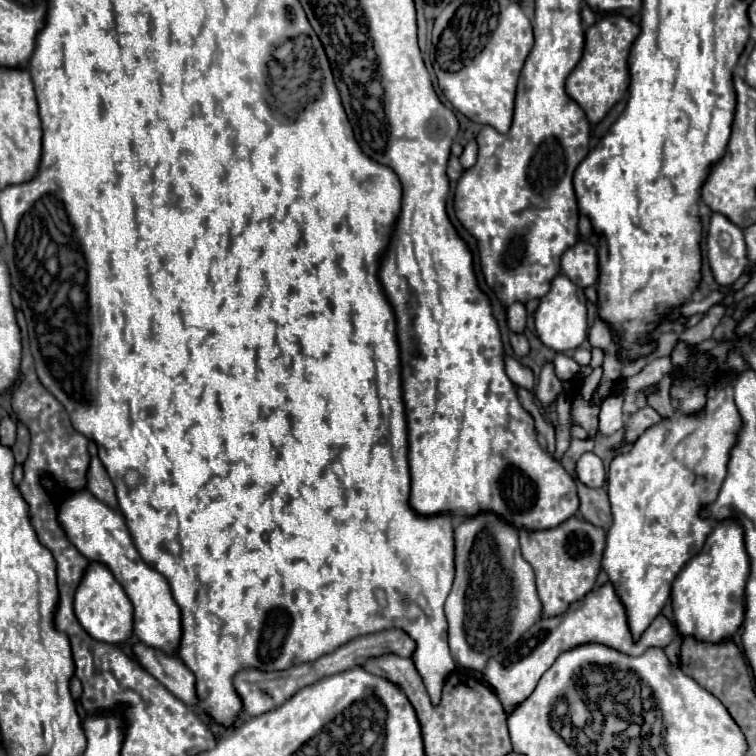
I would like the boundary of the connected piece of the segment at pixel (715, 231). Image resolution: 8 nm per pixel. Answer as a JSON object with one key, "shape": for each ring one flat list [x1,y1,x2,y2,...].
{"shape":[[712,214,708,228,708,260,720,286,732,286,748,266,744,234,722,214]]}

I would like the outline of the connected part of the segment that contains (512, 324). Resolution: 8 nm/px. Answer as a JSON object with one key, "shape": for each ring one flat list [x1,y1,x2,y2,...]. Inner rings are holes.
{"shape":[[516,302,506,310,506,324,508,324,510,332,516,332,516,334,524,332,524,328,526,328,526,308,524,308,524,304]]}

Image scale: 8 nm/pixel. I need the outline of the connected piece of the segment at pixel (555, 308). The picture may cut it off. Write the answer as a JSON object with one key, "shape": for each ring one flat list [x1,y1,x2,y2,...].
{"shape":[[558,274,550,290,544,298,540,298,540,306,534,314,536,322,536,332,538,338,542,340,544,346,556,350,556,352,566,352,566,350,576,350,584,340,586,340,586,304,584,304,584,290,578,288,570,278,564,274]]}

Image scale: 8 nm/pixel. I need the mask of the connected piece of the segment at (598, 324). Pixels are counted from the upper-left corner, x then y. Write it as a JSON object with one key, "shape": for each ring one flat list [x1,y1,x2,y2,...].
{"shape":[[596,318,590,334,588,334,588,342,592,348,600,348,604,350,604,354,608,354,612,350,612,334,610,334,610,328]]}

